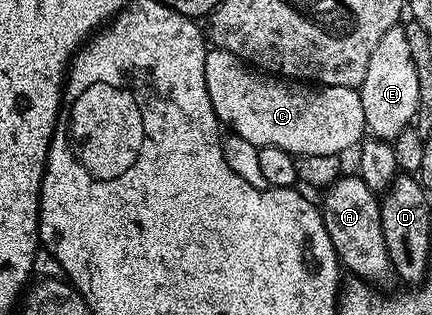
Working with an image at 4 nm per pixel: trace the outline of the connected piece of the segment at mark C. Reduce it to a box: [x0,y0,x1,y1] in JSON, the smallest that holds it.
[205,48,367,156]

